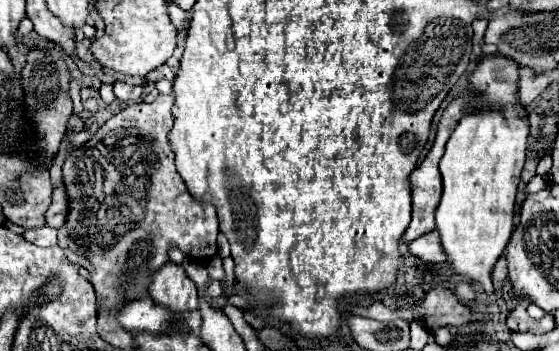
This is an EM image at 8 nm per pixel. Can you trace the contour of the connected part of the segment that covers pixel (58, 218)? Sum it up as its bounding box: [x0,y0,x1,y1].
[46,186,68,228]

